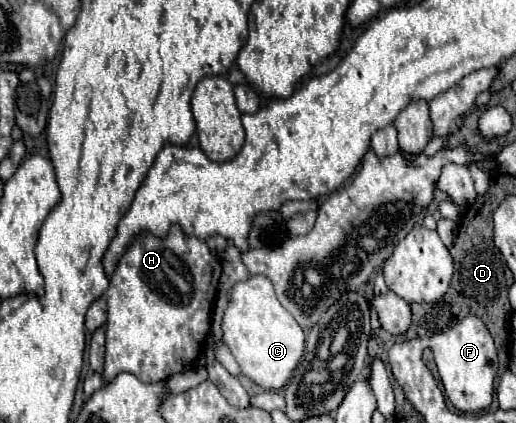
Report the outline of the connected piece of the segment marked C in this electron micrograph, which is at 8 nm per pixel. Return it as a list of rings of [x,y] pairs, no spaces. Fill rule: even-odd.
[[[253,275],[247,281],[233,285],[229,307],[223,315],[223,343],[237,359],[241,373],[263,389],[281,389],[289,383],[297,363],[305,351],[305,335],[299,323],[275,297],[273,285],[263,275]]]

